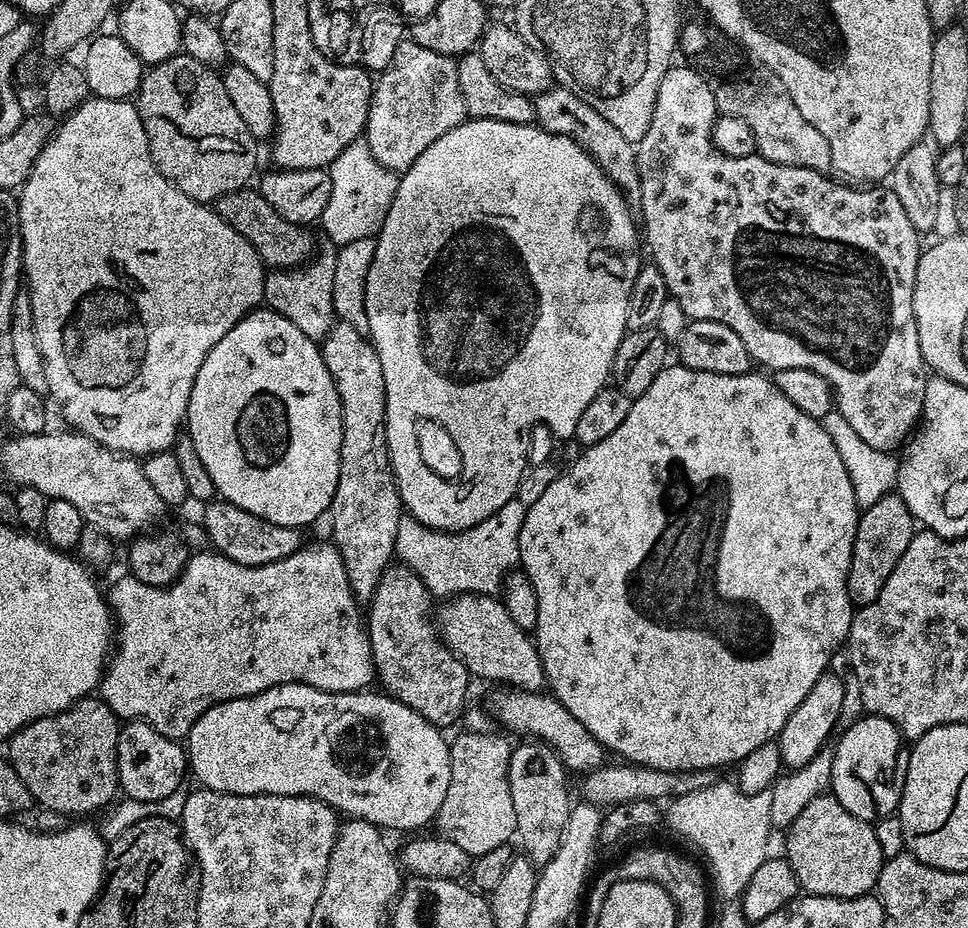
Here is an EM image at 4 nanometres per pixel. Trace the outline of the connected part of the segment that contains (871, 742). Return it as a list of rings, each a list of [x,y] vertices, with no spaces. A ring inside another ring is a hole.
[[[863,715],[854,726],[839,733],[840,741],[834,744],[834,766],[832,767],[831,795],[836,797],[854,818],[869,822],[893,815],[899,809],[904,789],[905,749],[900,749],[900,731],[881,716]]]

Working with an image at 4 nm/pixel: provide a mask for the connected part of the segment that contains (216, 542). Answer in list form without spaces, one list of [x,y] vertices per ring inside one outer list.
[[[223,498],[213,499],[205,508],[208,509],[204,512],[202,527],[207,543],[220,555],[242,566],[262,566],[266,562],[278,562],[278,558],[286,558],[302,546],[301,529],[271,524],[238,506],[229,504]]]

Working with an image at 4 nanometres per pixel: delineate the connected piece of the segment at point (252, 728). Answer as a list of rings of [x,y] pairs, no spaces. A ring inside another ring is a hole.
[[[279,684],[270,690],[262,690],[253,696],[243,696],[237,700],[227,700],[221,704],[215,704],[210,710],[194,722],[194,726],[186,737],[186,751],[188,754],[188,767],[191,775],[196,775],[196,784],[226,794],[238,794],[239,796],[309,796],[315,800],[321,800],[323,804],[330,805],[337,813],[348,818],[365,820],[376,825],[381,830],[388,828],[420,828],[423,824],[431,825],[436,819],[443,798],[446,796],[450,783],[450,752],[449,741],[444,741],[445,733],[435,728],[422,714],[410,710],[402,702],[398,702],[392,696],[383,691],[361,690],[358,692],[323,692],[309,684]],[[308,712],[316,712],[312,716],[312,744],[308,744]]]

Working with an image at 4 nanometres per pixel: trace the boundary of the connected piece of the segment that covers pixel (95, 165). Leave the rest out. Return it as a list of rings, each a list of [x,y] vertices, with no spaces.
[[[89,98],[82,106],[78,106],[78,110],[63,117],[44,144],[42,154],[34,162],[26,182],[20,185],[18,203],[20,240],[24,243],[22,272],[26,277],[26,287],[32,303],[34,330],[42,350],[42,362],[46,366],[48,396],[56,399],[68,423],[65,425],[104,448],[129,456],[143,458],[169,451],[175,445],[176,437],[181,435],[188,414],[190,390],[194,390],[194,378],[198,378],[198,370],[202,370],[206,354],[210,354],[216,343],[230,334],[232,327],[244,315],[255,312],[264,304],[266,265],[260,261],[254,246],[250,246],[250,242],[246,242],[238,230],[228,225],[209,205],[199,204],[197,200],[182,194],[182,190],[178,190],[157,170],[152,161],[140,112],[131,99]]]

